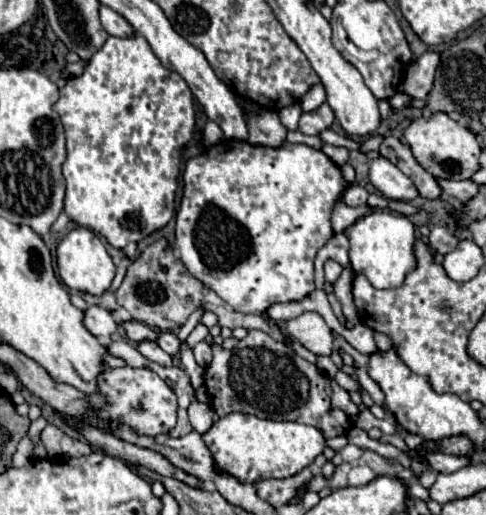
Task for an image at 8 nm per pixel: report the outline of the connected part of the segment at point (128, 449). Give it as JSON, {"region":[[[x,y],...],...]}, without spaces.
{"region":[[[80,425],[80,435],[94,447],[98,449],[104,449],[108,455],[112,457],[118,457],[122,461],[128,461],[132,465],[142,465],[142,467],[148,467],[152,471],[156,471],[158,475],[166,475],[166,477],[174,477],[190,487],[198,487],[202,489],[202,481],[198,481],[198,477],[174,467],[164,455],[160,455],[158,451],[152,451],[152,449],[144,449],[144,447],[138,447],[138,445],[132,445],[132,443],[126,443],[114,435],[106,435],[102,433],[100,429],[94,429],[94,427],[88,427],[88,425]]]}

